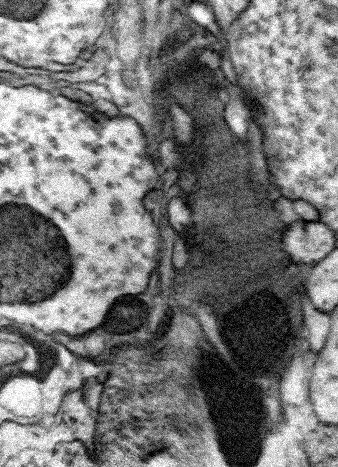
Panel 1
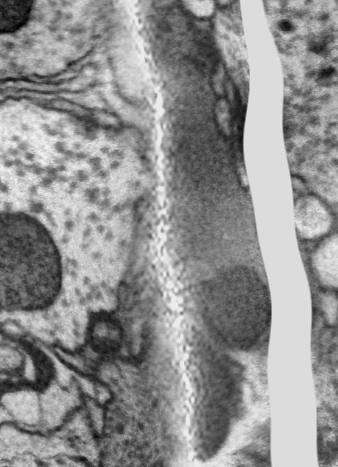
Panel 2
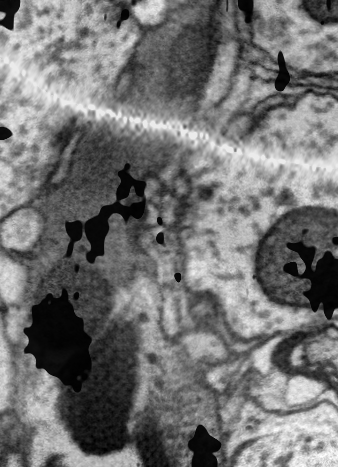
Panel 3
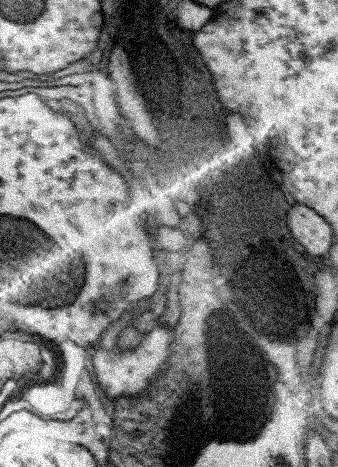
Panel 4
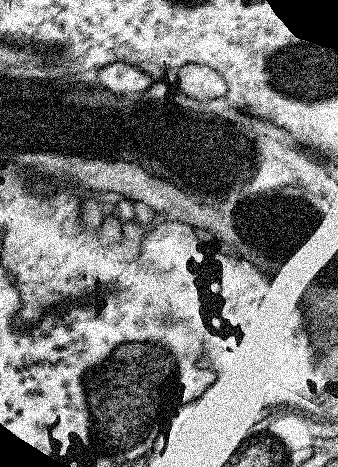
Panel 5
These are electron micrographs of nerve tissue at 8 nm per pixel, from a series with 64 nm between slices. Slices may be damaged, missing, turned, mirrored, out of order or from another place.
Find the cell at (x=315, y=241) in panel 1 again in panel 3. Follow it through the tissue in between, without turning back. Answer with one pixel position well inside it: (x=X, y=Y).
(x=17, y=234)

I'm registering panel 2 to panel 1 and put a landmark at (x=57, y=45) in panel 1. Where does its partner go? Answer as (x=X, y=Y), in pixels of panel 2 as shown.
(x=39, y=60)

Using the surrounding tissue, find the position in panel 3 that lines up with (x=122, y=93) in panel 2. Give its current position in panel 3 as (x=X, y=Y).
(x=227, y=88)

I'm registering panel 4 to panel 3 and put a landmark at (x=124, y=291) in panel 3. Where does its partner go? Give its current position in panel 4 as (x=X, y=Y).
(x=216, y=284)

